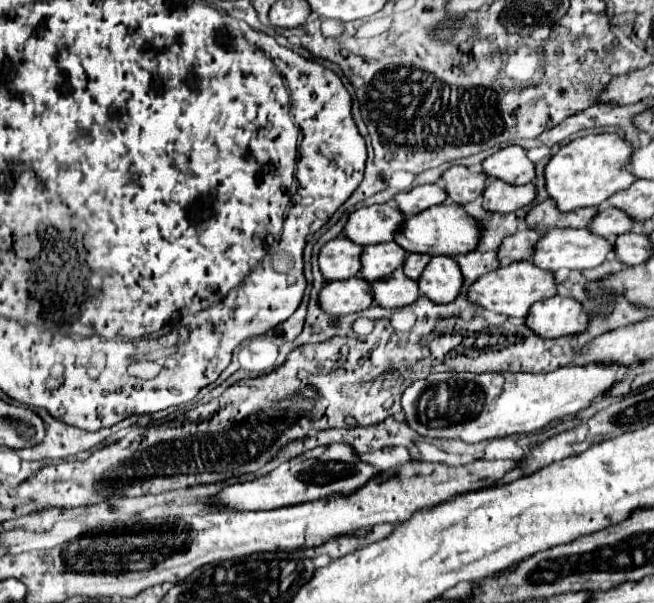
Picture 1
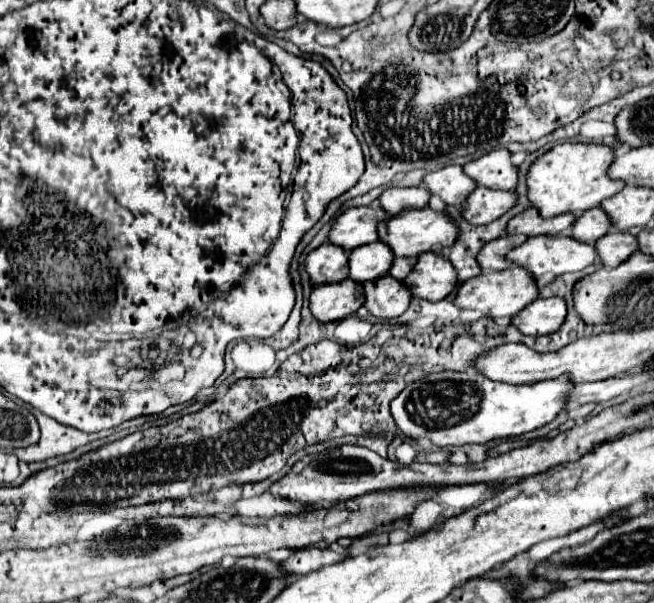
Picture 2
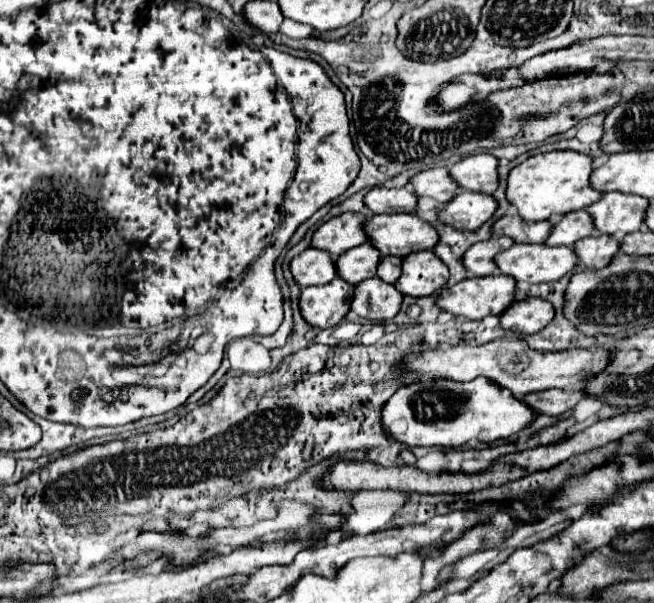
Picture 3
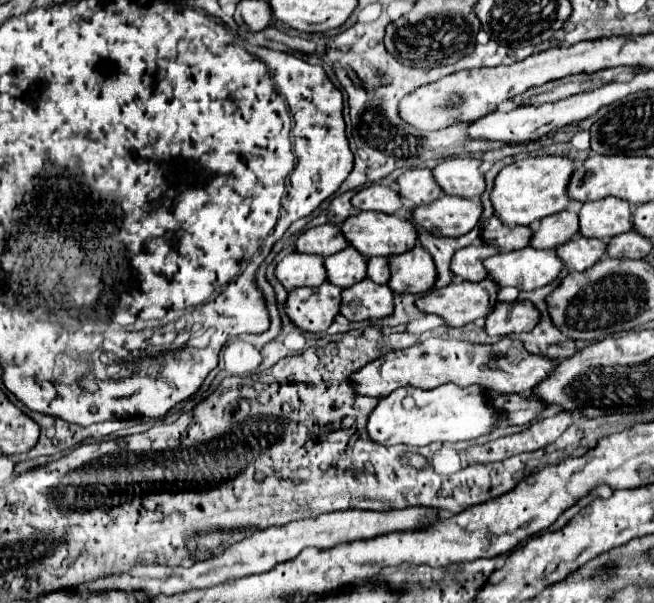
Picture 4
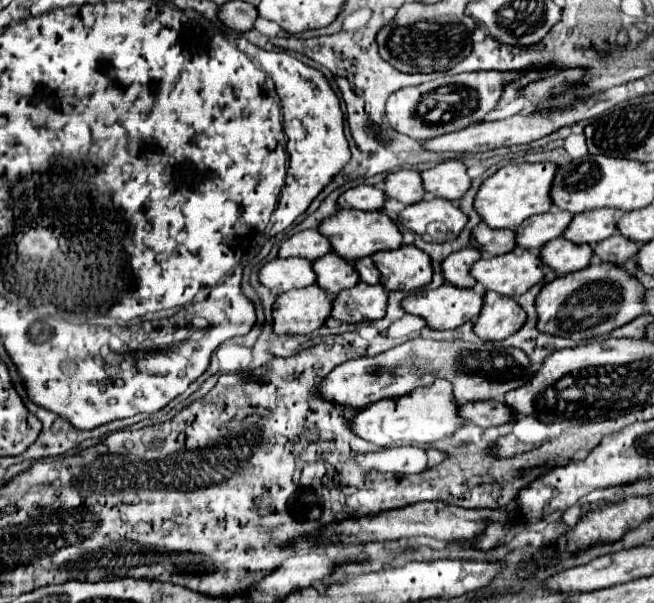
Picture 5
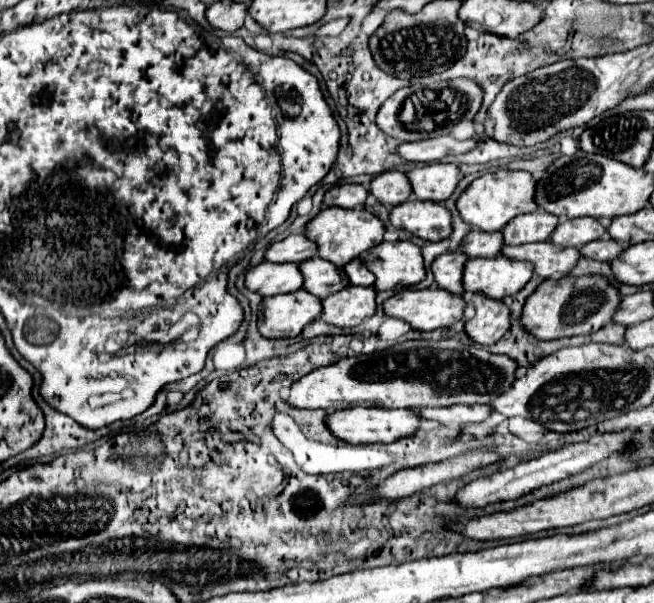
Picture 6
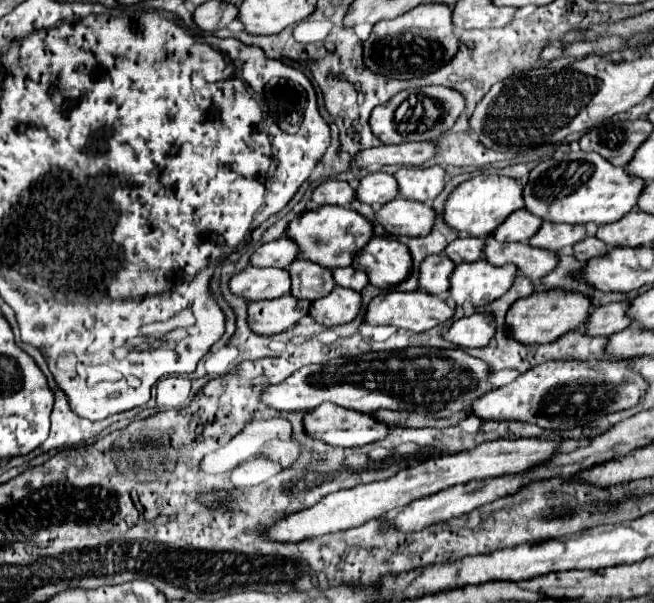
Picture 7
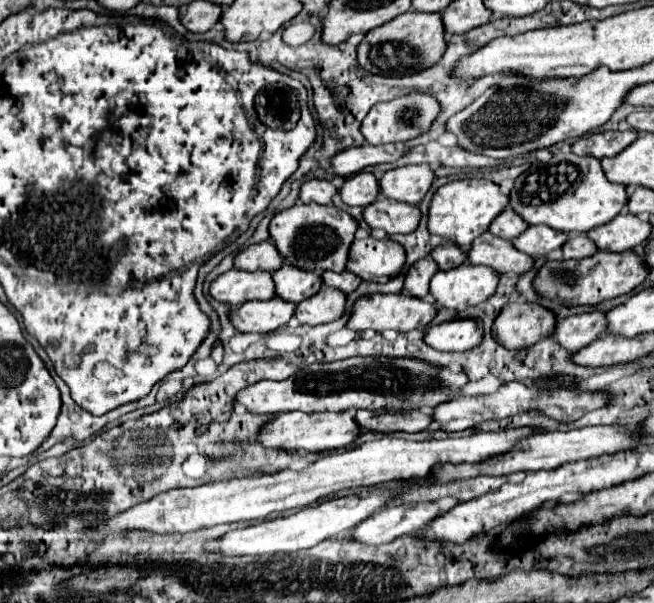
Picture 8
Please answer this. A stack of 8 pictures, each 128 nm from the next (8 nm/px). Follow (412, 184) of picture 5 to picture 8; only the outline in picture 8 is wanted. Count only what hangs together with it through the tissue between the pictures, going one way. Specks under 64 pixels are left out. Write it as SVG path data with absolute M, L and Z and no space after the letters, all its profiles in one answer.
M360 172L346 180L340 188L340 196L350 206L368 206L380 196L380 180L372 172Z

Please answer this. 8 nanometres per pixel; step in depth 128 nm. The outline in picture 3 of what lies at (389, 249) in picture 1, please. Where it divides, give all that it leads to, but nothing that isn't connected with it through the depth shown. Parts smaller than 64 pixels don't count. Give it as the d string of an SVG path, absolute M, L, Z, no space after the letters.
M370 242L350 248L336 260L338 276L350 284L360 284L362 280L372 278L376 274L380 258L382 254Z

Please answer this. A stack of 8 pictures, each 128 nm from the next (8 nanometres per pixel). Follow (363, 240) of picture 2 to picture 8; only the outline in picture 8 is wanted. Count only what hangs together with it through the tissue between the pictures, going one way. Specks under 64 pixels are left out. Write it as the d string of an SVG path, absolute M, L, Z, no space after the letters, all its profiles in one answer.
M272 240L248 246L234 260L234 266L238 270L248 270L248 272L254 272L254 270L276 272L278 268L282 268L282 264L284 264L284 258L280 256L280 252L272 244Z

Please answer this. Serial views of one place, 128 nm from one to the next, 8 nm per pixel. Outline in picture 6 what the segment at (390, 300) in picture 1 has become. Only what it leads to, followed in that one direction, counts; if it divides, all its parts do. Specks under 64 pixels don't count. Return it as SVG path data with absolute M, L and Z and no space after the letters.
M346 286L342 292L336 292L334 296L328 296L326 300L322 300L322 314L320 318L328 324L334 324L334 326L340 326L340 328L352 328L352 326L358 326L362 320L370 318L376 314L376 290L374 286Z

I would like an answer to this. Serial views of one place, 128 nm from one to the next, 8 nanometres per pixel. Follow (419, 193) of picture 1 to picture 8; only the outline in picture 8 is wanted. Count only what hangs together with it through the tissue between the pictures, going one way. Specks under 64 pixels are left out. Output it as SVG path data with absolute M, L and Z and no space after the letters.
M310 180L302 186L300 200L304 204L332 204L332 198L338 194L338 188L330 180Z

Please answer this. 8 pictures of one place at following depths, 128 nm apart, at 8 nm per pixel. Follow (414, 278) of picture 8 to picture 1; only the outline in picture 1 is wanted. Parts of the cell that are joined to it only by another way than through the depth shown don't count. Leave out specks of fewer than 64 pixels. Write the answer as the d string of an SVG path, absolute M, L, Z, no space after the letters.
M520 228L516 234L504 238L498 250L498 260L508 265L520 260L532 260L540 238L542 238L540 232L530 230L530 228Z

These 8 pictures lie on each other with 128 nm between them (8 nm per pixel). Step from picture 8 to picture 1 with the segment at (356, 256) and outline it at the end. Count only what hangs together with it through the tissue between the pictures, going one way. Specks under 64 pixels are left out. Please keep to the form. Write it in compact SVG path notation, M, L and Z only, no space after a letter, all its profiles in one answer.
M434 256L418 278L420 292L436 304L450 304L464 286L462 270L450 256Z

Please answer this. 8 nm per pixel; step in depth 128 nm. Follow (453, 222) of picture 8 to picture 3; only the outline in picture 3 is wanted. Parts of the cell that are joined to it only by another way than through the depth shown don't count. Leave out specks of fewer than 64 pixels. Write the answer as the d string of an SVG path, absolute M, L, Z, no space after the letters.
M554 150L546 154L534 154L508 176L508 200L516 206L518 214L526 222L554 220L574 210L582 210L598 202L604 194L590 184L590 172L594 170L594 160L588 154L574 150Z

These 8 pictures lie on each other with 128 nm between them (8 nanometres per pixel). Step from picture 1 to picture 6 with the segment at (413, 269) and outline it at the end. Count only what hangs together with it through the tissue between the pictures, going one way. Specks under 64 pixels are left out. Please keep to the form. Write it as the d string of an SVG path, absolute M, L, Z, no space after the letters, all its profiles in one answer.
M358 258L352 260L350 264L346 264L344 272L346 272L350 284L354 284L354 286L372 286L374 280L376 280L374 274Z

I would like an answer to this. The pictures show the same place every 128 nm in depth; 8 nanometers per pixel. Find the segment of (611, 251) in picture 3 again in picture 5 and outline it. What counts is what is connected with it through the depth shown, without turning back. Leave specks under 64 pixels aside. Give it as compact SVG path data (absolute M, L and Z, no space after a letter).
M556 238L542 248L540 256L556 274L570 274L586 268L594 256L594 250L590 244L574 244L566 238Z

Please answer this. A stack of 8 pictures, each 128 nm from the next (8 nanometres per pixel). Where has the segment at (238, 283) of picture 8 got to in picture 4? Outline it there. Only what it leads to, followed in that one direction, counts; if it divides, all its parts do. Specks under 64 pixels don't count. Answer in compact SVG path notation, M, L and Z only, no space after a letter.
M288 254L278 266L276 266L278 280L286 286L286 290L294 290L300 286L316 288L318 284L324 284L326 268L324 258L318 254Z

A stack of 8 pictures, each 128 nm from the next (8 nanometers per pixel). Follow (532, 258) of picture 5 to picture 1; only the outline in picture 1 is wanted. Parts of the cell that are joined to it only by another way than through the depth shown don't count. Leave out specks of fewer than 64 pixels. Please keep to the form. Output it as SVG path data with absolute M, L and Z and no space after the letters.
M556 228L550 230L542 236L542 240L536 244L536 254L534 254L534 264L540 268L546 268L550 272L556 272L560 268L568 270L588 270L600 266L608 254L614 250L614 244L606 240L604 236L594 234L590 228Z

